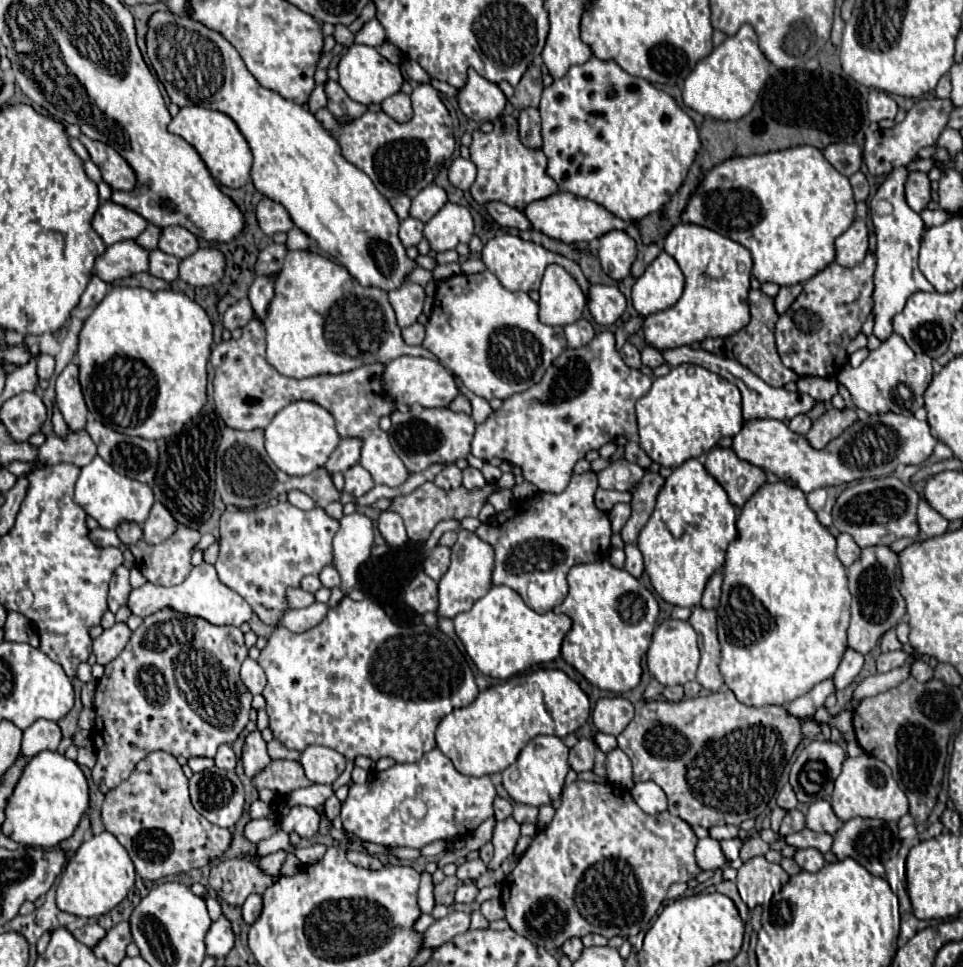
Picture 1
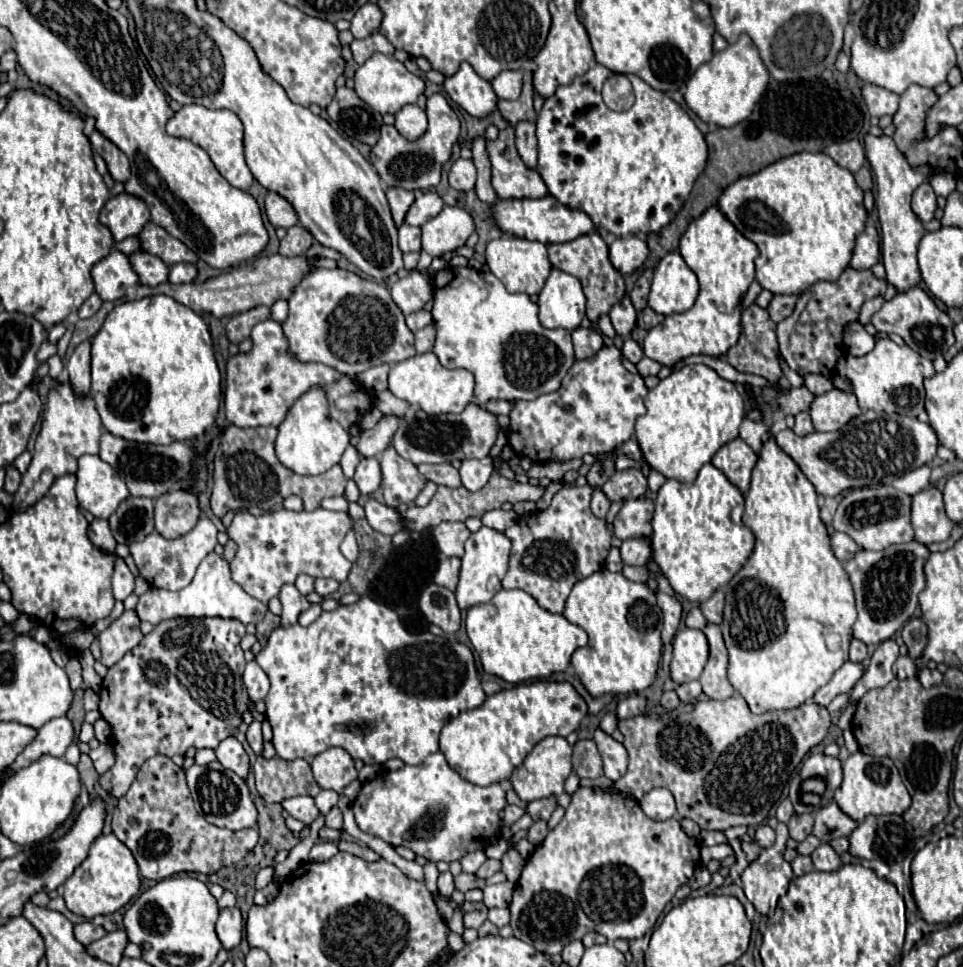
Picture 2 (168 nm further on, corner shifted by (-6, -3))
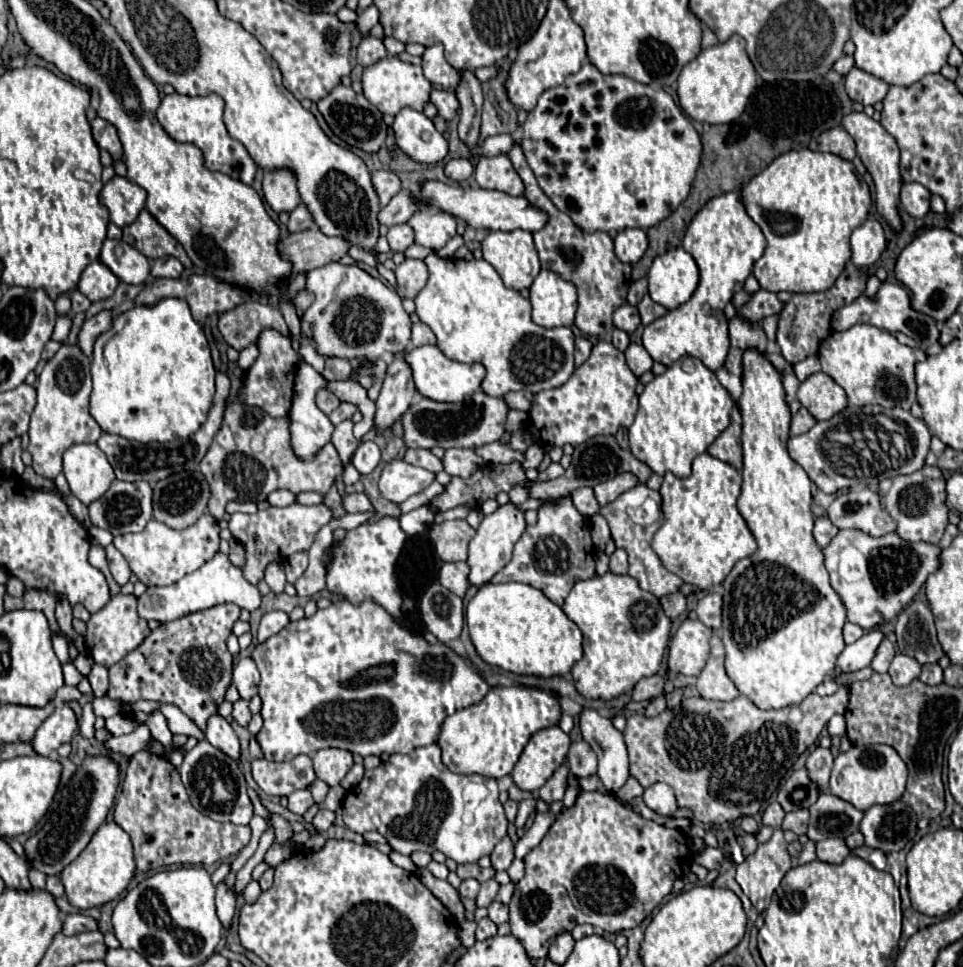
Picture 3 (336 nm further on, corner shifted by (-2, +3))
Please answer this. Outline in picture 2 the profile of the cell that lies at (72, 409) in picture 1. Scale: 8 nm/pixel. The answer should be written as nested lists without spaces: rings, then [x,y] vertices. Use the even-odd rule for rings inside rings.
[[[82,341],[68,359],[68,377],[82,395],[90,393],[90,341]]]

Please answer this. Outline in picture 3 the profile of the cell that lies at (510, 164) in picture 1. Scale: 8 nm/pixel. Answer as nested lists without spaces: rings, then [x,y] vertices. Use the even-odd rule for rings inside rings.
[[[504,153],[496,157],[480,157],[476,165],[476,181],[484,189],[498,189],[508,195],[524,193],[524,181],[516,175],[512,161]]]

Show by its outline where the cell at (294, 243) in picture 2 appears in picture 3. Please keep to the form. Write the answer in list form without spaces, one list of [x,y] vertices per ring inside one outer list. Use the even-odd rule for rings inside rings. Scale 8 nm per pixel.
[[[300,203],[292,213],[290,213],[290,219],[288,219],[288,231],[290,233],[296,233],[296,231],[306,231],[308,227],[312,227],[312,215],[308,213],[306,205]]]

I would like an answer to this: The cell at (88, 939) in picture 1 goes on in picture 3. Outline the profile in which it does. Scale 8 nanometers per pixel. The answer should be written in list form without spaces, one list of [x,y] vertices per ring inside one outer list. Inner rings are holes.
[[[76,913],[76,915],[66,915],[62,933],[64,933],[64,935],[76,935],[76,933],[96,931],[96,929],[98,929],[98,925],[96,925],[96,921],[94,921],[90,915]]]

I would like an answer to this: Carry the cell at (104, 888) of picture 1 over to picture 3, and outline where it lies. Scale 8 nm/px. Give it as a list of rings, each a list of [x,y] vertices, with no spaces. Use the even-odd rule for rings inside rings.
[[[110,821],[100,825],[88,847],[68,867],[64,867],[60,879],[68,903],[72,903],[78,909],[90,909],[118,899],[120,893],[128,887],[130,879],[134,877],[134,869],[136,865],[134,865],[132,843],[128,833],[122,827],[118,827],[114,821]]]

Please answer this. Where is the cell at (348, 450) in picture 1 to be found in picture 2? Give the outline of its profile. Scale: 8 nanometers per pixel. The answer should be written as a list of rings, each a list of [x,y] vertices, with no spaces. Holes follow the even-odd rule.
[[[382,415],[382,419],[376,423],[376,427],[362,431],[362,437],[358,443],[360,455],[364,455],[364,457],[380,455],[392,443],[392,437],[394,437],[398,425],[400,425],[400,417]]]

